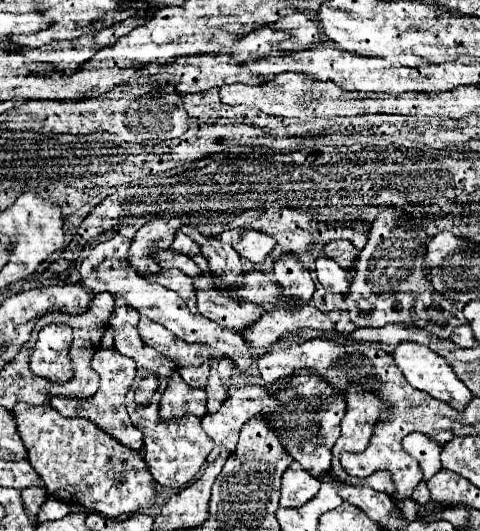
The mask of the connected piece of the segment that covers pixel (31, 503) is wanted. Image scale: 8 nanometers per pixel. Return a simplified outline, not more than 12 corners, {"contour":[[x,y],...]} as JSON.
{"contour":[[27,487],[21,499],[27,515],[37,515],[47,501],[43,487]]}

